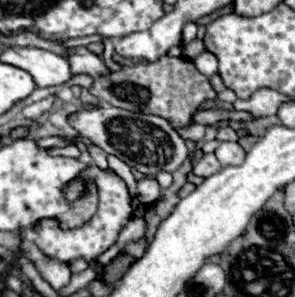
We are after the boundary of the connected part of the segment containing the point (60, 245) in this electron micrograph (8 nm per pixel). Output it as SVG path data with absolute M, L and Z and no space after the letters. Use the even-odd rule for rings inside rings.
M88 164L80 176L72 182L68 182L68 186L64 188L64 194L66 198L72 202L72 200L78 200L84 190L86 190L86 180L94 182L96 188L98 188L98 208L94 212L94 216L84 222L82 226L78 228L72 228L72 230L64 230L60 228L60 222L56 218L42 218L34 224L34 232L38 234L38 238L34 240L34 244L40 248L40 252L52 260L58 260L62 264L70 264L74 262L76 258L84 258L90 266L96 264L98 256L104 254L116 240L118 240L118 234L120 230L128 224L128 220L132 218L132 196L130 196L130 190L126 186L126 182L110 168L102 170L98 168L96 164Z

